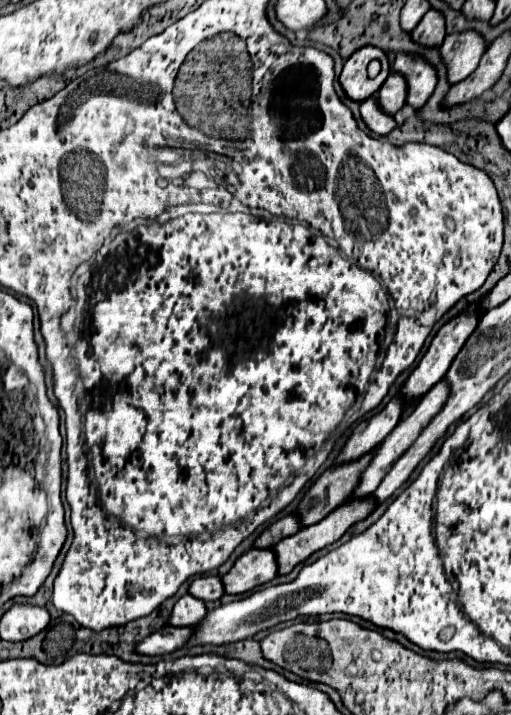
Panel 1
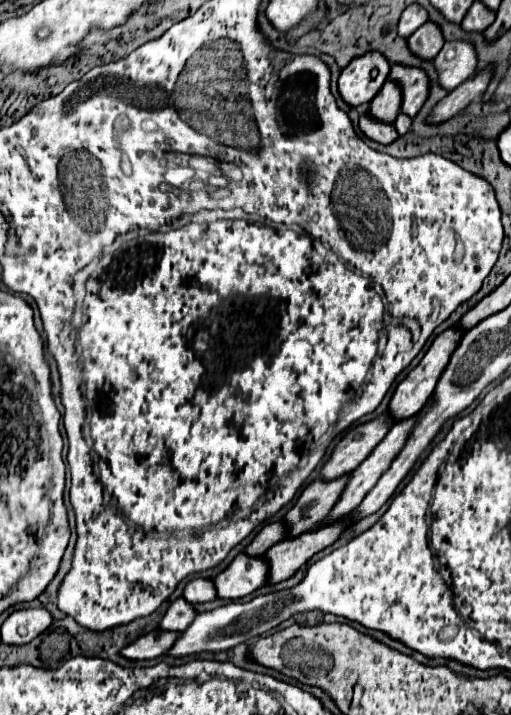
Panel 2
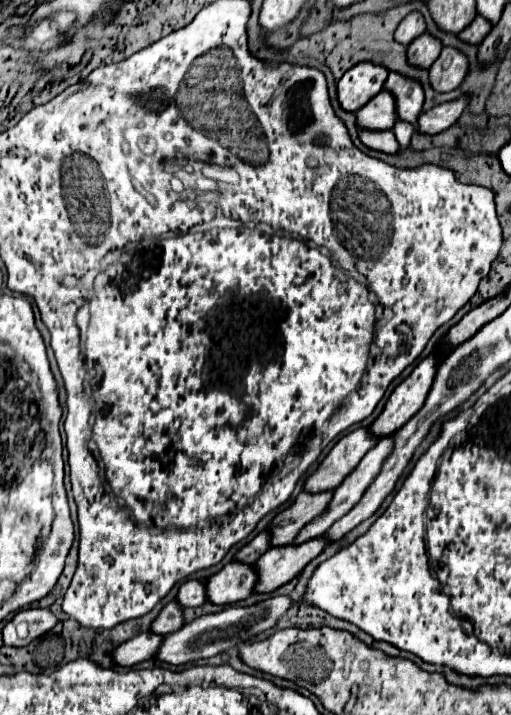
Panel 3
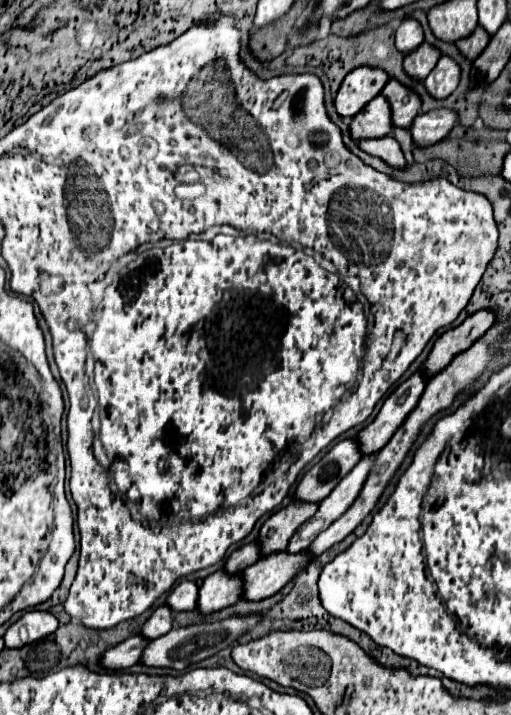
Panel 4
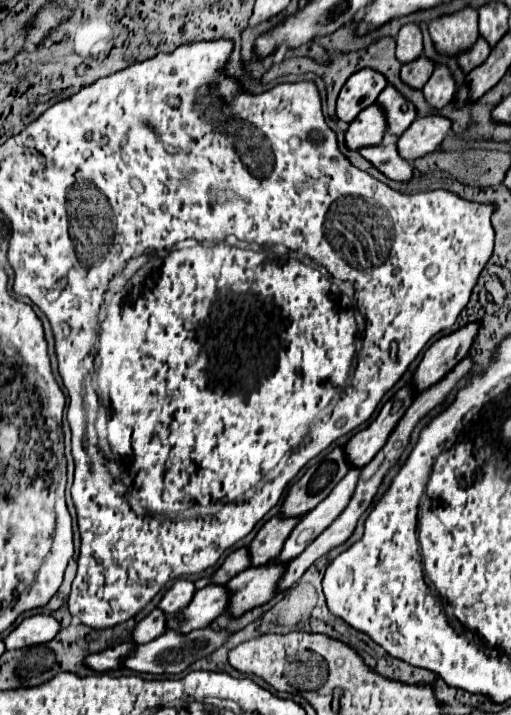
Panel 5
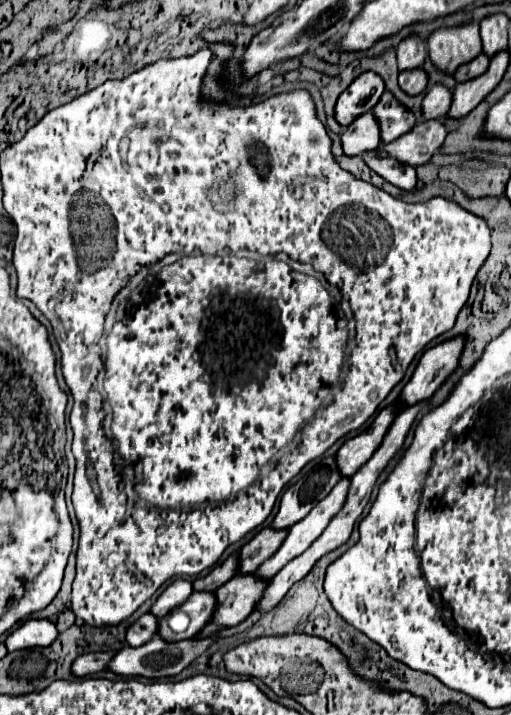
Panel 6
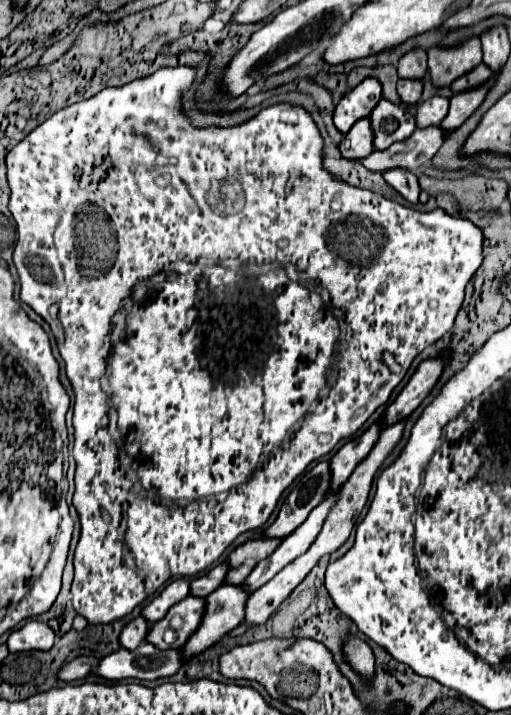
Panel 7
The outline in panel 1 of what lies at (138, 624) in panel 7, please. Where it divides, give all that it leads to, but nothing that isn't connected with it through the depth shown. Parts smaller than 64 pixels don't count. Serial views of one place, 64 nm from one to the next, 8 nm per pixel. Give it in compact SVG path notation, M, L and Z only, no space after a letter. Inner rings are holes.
M186 594L176 602L172 616L170 616L170 624L172 626L194 626L194 624L202 622L206 614L208 614L206 602L196 600L196 596L192 596L192 594Z

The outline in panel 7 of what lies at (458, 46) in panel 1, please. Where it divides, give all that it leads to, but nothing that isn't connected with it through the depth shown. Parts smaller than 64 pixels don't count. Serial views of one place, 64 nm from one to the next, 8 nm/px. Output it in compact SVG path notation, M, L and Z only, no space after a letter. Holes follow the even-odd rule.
M434 94L432 98L424 100L420 106L418 106L418 114L416 114L416 122L418 126L428 126L428 124L440 124L448 112L448 104L450 100L444 98L444 96L438 96Z

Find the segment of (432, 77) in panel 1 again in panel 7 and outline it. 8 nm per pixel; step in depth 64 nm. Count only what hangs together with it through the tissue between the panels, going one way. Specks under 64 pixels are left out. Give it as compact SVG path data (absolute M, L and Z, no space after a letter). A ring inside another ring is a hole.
M382 98L378 102L378 106L372 110L370 120L372 120L374 136L376 136L374 148L378 148L378 150L388 148L396 140L408 138L416 128L414 116L408 114L404 108L392 104L386 98Z

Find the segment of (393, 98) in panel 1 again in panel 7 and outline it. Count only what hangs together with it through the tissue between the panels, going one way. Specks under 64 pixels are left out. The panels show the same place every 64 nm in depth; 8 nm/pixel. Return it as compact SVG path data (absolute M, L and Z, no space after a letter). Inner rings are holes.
M368 118L358 120L350 132L344 134L340 142L340 152L344 158L366 158L374 150L374 132Z

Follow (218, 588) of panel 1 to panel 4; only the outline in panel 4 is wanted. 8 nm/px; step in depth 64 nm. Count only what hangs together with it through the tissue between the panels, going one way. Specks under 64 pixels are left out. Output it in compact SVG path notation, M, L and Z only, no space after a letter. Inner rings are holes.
M182 580L174 592L168 596L168 606L172 606L176 612L180 610L194 610L198 606L198 586L190 580Z

